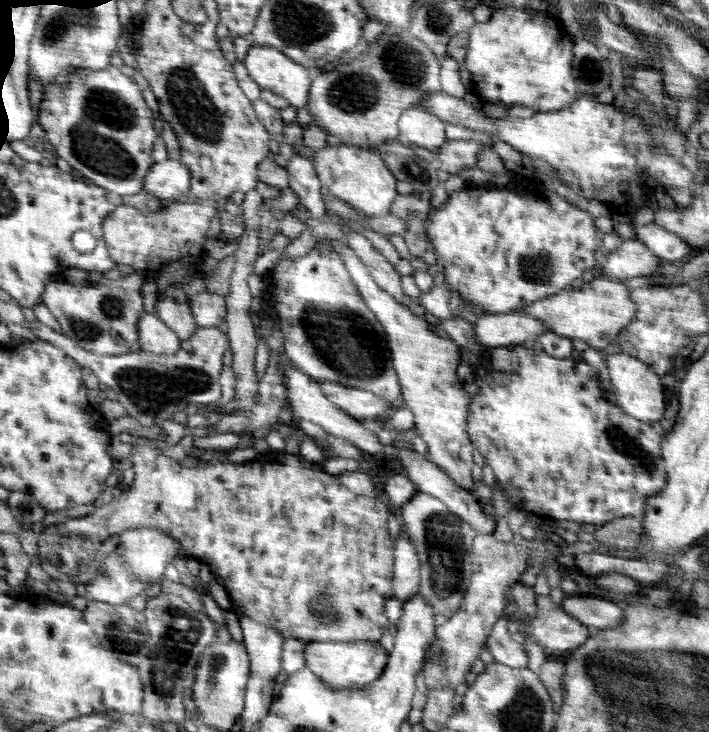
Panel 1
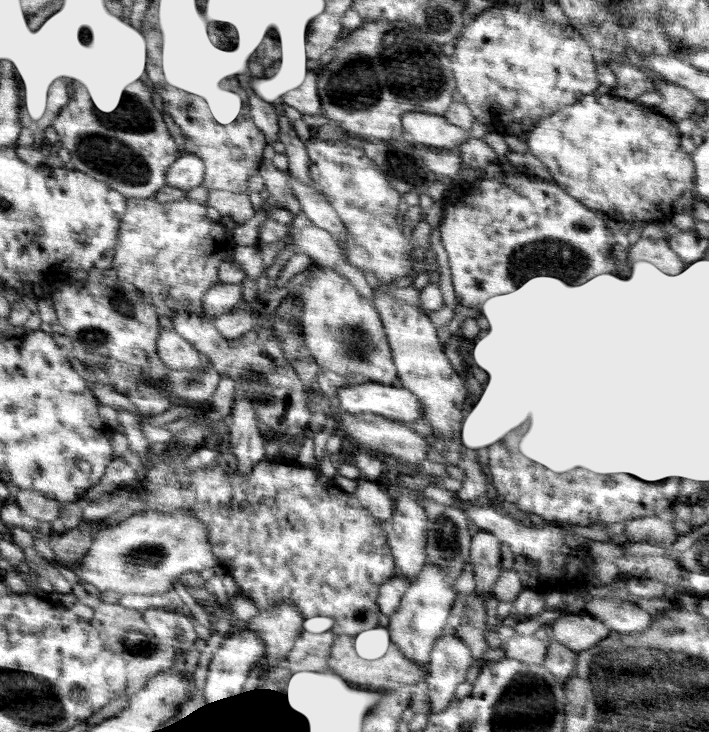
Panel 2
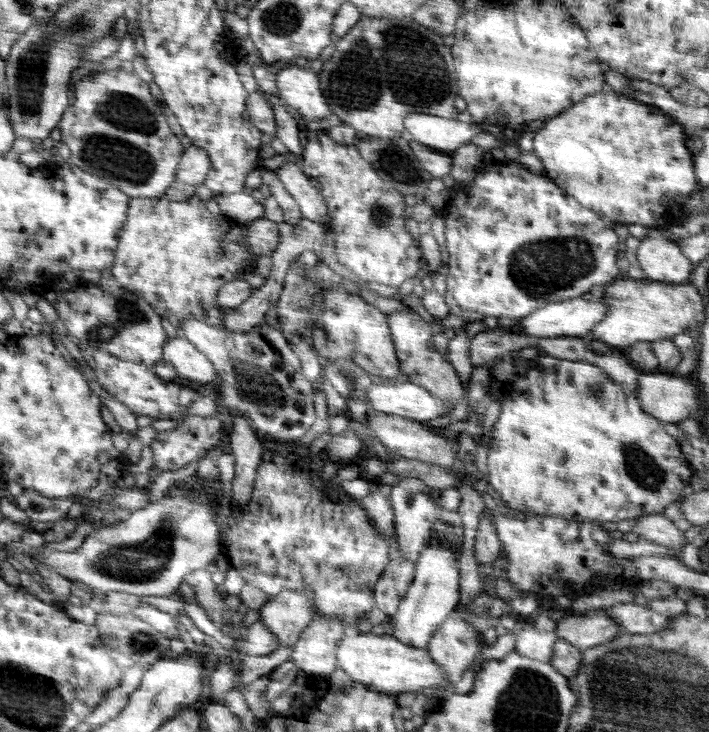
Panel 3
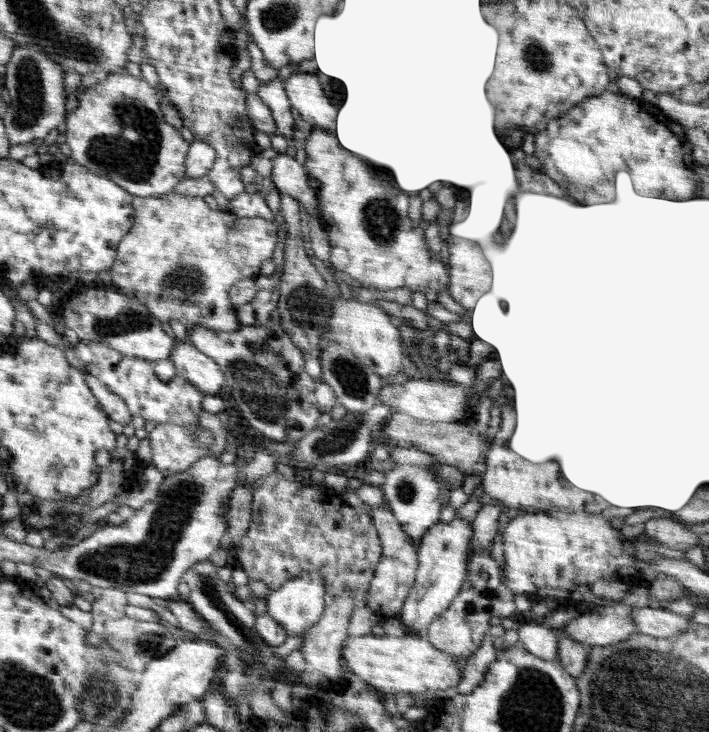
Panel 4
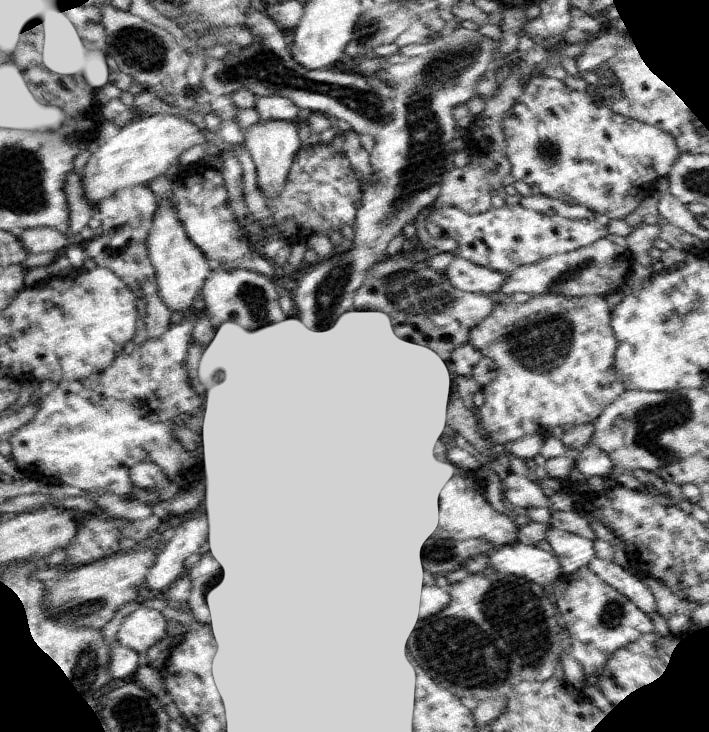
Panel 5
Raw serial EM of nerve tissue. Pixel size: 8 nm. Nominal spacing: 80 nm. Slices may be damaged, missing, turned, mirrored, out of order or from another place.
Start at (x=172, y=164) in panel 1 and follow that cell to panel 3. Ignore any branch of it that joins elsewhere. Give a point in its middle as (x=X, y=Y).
(x=194, y=166)

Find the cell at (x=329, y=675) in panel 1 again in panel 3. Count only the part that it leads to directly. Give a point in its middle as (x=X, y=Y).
(x=384, y=665)

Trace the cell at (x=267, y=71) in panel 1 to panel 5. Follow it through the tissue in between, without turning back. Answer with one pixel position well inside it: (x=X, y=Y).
(x=538, y=565)

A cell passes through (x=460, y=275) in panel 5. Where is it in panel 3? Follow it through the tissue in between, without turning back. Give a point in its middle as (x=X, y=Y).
(x=191, y=364)

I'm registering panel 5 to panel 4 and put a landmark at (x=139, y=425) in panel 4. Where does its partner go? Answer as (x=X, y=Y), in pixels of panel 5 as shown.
(x=502, y=198)

